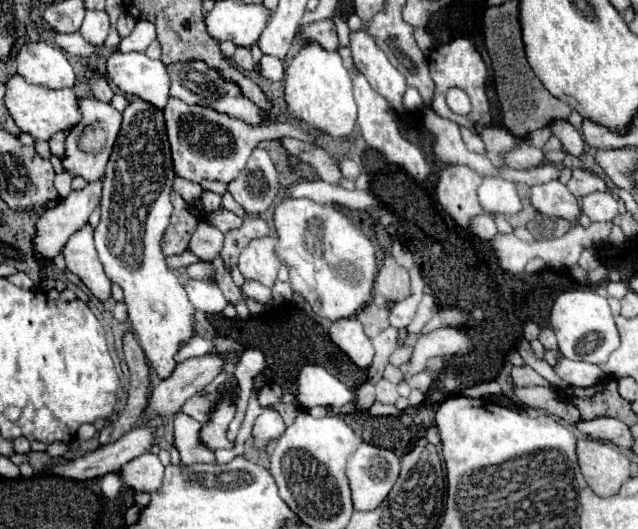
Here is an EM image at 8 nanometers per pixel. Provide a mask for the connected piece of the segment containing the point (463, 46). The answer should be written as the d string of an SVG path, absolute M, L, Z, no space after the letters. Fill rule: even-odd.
M460 36L460 38L450 40L448 44L438 46L436 50L430 52L428 64L430 64L432 80L436 82L436 96L434 96L434 102L432 102L432 110L434 110L438 116L456 122L458 126L470 128L472 132L480 132L484 126L490 126L492 116L490 116L490 106L488 106L488 98L486 98L488 70L486 70L486 64L484 64L480 52L478 52L476 46L474 46L474 40ZM454 86L456 86L456 88L462 88L462 90L470 96L470 100L472 100L472 112L466 114L466 116L452 114L452 110L450 110L450 108L446 106L446 102L444 102L446 92L448 92L450 88L454 88Z

